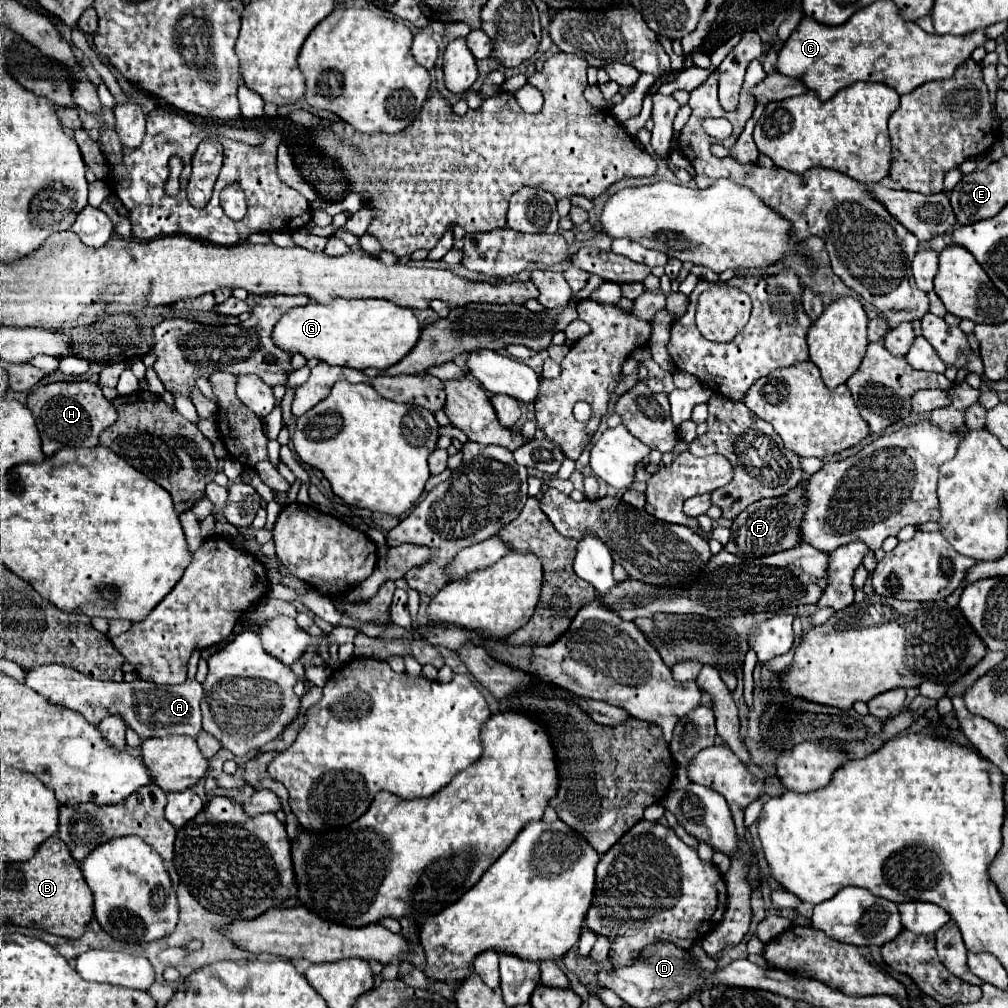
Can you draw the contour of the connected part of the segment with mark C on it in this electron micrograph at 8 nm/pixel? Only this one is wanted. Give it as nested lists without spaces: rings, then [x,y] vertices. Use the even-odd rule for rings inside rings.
[[[874,1],[858,9],[844,25],[828,27],[804,17],[784,43],[776,69],[784,75],[804,79],[808,89],[814,89],[820,99],[830,99],[840,89],[856,81],[876,81],[894,87],[900,95],[916,89],[920,83],[948,79],[956,67],[964,63],[976,47],[986,43],[984,29],[966,35],[932,35],[920,29],[914,21],[902,19],[896,3]]]

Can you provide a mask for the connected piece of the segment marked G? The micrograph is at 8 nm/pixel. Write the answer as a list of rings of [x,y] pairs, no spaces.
[[[334,299],[330,305],[308,303],[306,307],[288,311],[276,323],[272,339],[288,353],[302,353],[306,359],[318,357],[330,365],[346,365],[352,369],[366,369],[366,367],[386,369],[392,363],[398,363],[404,355],[408,355],[408,351],[416,345],[420,331],[422,331],[422,325],[410,307],[400,307],[386,299],[362,299],[362,301]]]

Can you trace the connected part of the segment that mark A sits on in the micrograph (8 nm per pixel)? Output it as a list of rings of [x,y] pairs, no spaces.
[[[44,663],[32,669],[26,669],[24,681],[28,687],[38,691],[52,703],[60,703],[68,709],[80,711],[90,723],[98,725],[104,715],[120,713],[126,725],[134,727],[134,731],[140,735],[142,741],[150,737],[164,737],[164,735],[174,735],[174,733],[196,737],[202,731],[200,701],[204,697],[204,689],[202,689],[202,683],[198,681],[188,679],[182,685],[168,685],[168,687],[146,683],[142,679],[136,679],[132,683],[96,681],[78,673],[76,669],[68,669],[56,663]]]

